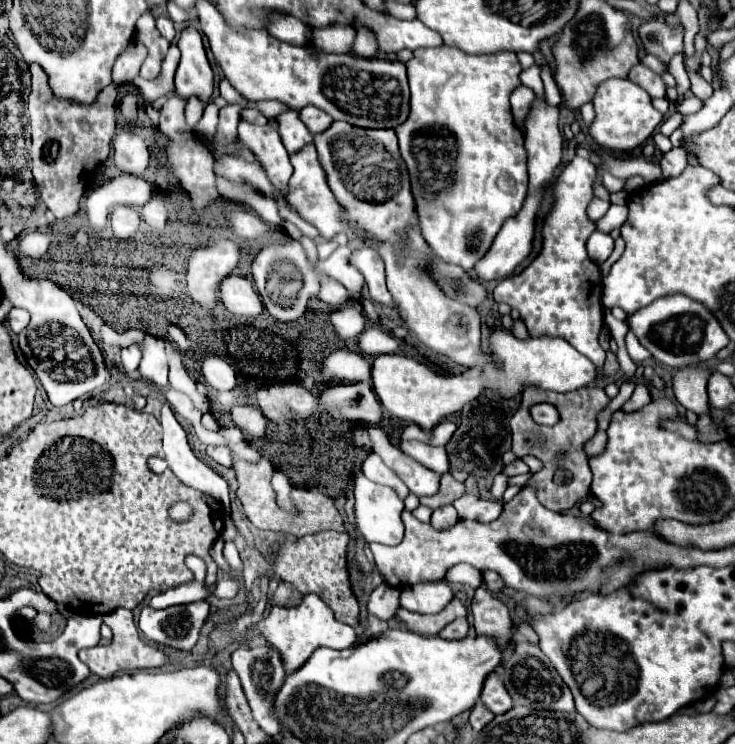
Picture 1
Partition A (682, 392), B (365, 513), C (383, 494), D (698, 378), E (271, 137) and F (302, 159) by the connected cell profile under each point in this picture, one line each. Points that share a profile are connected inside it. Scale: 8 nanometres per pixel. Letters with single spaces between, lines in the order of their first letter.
A D
B C
E
F

